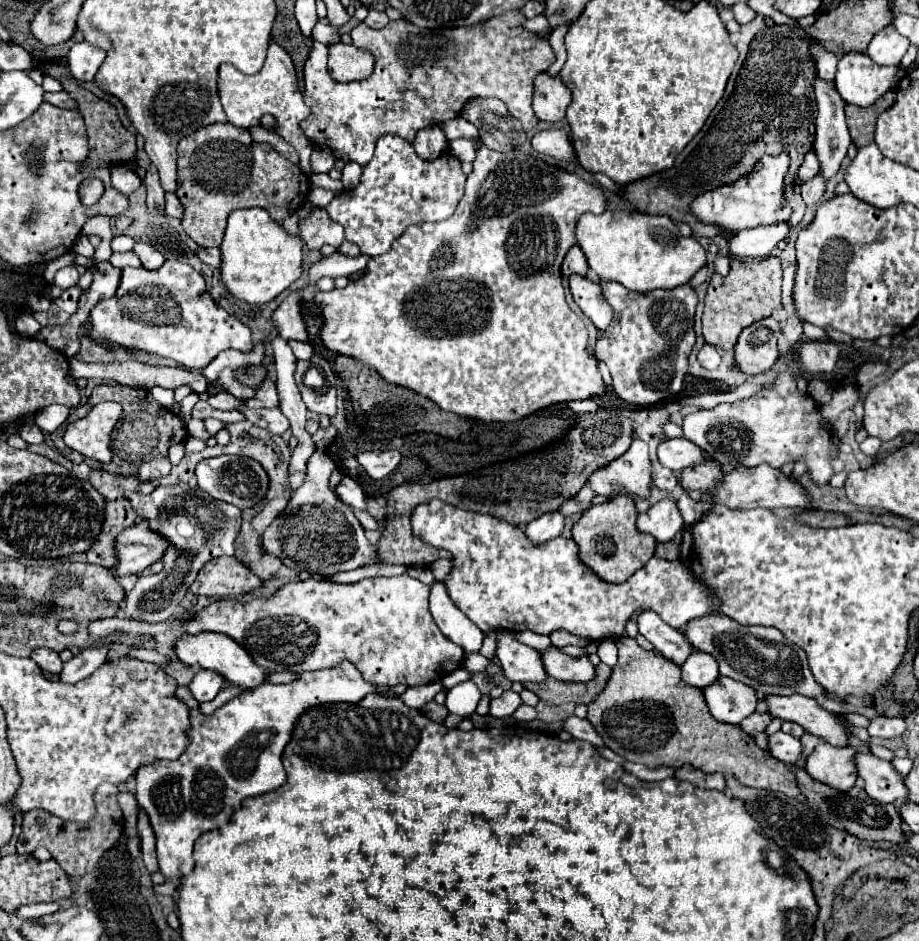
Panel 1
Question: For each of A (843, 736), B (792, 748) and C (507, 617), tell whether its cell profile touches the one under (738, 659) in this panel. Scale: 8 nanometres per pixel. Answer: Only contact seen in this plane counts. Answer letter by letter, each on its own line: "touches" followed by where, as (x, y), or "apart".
A: touches (793, 694)
B: apart
C: touches (694, 618)

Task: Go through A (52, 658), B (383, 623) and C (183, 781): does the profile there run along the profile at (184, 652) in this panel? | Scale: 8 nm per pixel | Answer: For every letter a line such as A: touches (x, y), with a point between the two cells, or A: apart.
A: apart
B: touches (228, 637)
C: touches (255, 687)

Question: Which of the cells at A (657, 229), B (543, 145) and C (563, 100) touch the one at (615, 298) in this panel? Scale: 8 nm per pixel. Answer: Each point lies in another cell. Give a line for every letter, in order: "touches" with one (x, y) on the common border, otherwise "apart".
A: touches (640, 292)
B: apart
C: apart

